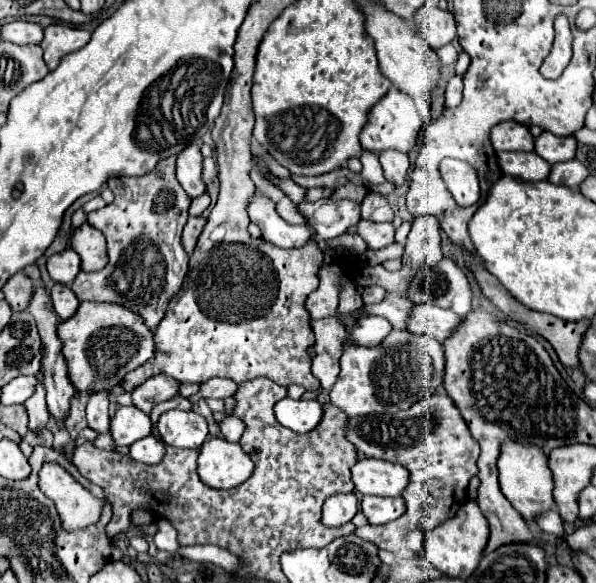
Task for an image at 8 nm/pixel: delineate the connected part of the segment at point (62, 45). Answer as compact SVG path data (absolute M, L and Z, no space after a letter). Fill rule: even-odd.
M62 23L44 27L44 39L42 39L40 47L44 49L44 61L46 61L48 69L50 71L56 69L64 55L82 49L88 41L90 41L88 29L68 27Z

